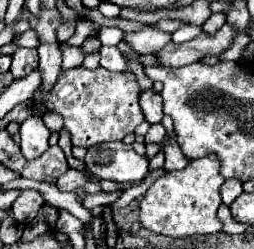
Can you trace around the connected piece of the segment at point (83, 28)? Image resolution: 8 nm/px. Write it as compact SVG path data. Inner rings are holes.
M79 20L79 22L77 22L77 30L75 30L75 34L69 38L67 44L81 46L91 34L97 34L97 32L99 32L99 24L91 22L91 20Z

